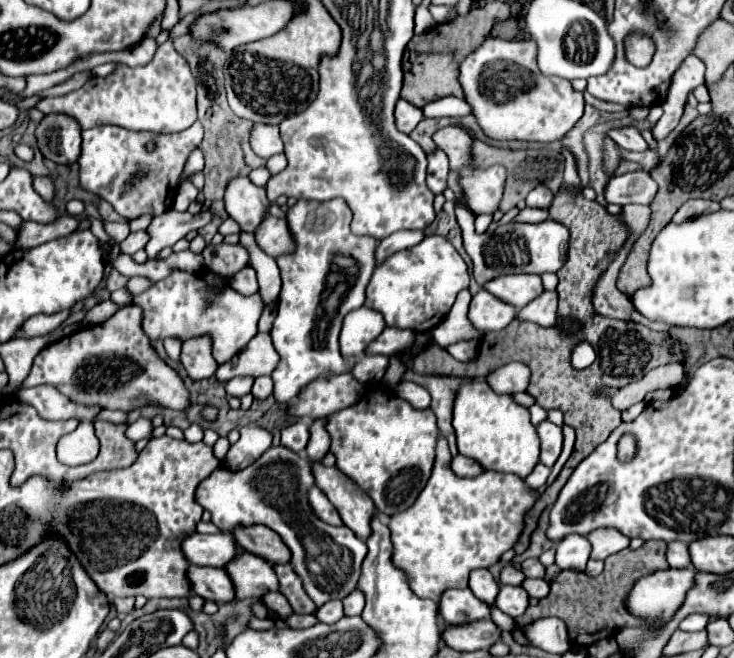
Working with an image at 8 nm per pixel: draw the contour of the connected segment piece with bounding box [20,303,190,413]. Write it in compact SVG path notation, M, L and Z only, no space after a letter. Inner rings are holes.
M134 303L118 309L118 313L100 325L86 325L44 347L36 355L30 375L22 381L20 389L38 385L54 385L70 401L78 401L78 405L98 405L100 409L124 413L150 403L176 411L190 407L190 391L152 347L150 337L142 329L142 309Z

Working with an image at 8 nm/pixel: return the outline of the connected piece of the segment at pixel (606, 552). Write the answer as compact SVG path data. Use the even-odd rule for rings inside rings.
M596 529L588 535L588 541L592 543L590 559L606 559L612 553L626 549L630 543L630 539L618 533L616 529Z

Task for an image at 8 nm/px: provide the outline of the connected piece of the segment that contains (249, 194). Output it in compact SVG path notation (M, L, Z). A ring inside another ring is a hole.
M236 177L230 181L230 185L226 187L224 203L228 215L246 233L254 233L254 229L258 229L270 207L266 189L250 183L248 177Z

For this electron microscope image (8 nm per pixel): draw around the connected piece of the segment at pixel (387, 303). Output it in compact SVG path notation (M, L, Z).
M428 235L416 247L394 253L374 269L364 305L380 311L388 327L426 333L442 323L442 317L452 309L456 295L468 287L468 277L468 265L452 243L440 235Z

